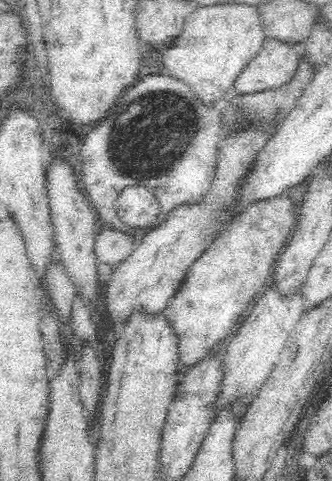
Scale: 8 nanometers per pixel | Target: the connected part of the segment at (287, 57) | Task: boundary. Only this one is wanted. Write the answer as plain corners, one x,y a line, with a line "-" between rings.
269,38
261,50
238,73
232,96
255,94
288,83
298,65
298,49
280,39

